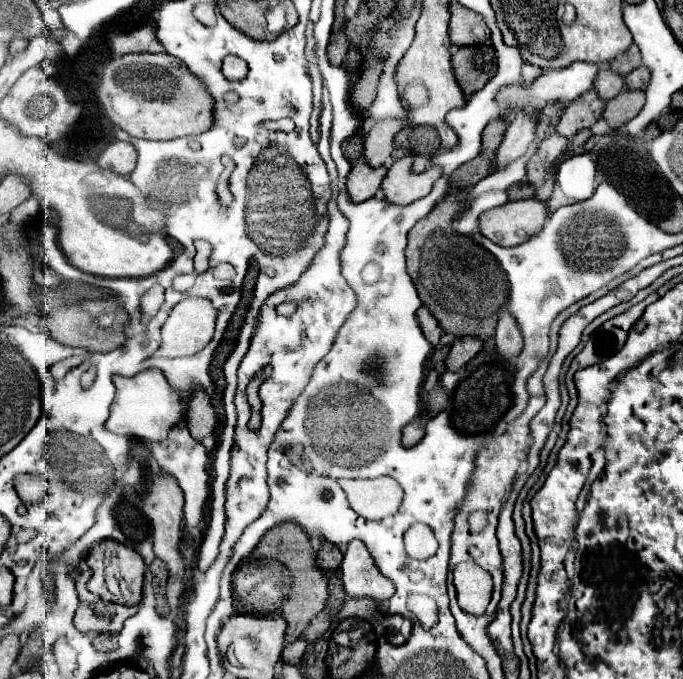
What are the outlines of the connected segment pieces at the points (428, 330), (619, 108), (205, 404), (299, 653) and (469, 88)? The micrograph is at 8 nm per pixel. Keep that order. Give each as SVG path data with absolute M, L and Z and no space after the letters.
M422 306L422 308L416 312L416 316L418 316L418 320L420 320L422 332L424 332L424 336L428 338L428 342L430 342L432 346L436 346L436 344L440 342L442 328L440 328L440 324L436 322L436 318L432 316L432 312L430 312L426 306Z
M622 90L616 98L608 100L602 118L608 120L608 124L616 130L640 112L640 108L644 106L644 100L646 100L644 90Z
M196 390L192 400L188 402L186 414L188 414L186 416L186 426L198 442L202 442L206 436L212 436L214 426L216 426L216 412L210 406L210 400L208 400L206 392Z
M296 640L296 642L292 642L292 644L288 644L286 648L284 648L284 654L282 654L282 660L286 660L286 662L300 662L302 660L302 656L304 656L304 652L306 652L306 646L308 646L308 642L306 640Z
M460 46L452 56L456 80L466 96L480 90L488 82L488 78L494 76L494 68L496 68L494 64L476 64L474 62L476 50L478 50L476 46Z

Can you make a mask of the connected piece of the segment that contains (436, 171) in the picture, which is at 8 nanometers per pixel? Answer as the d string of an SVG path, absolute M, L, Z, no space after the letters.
M408 154L396 160L388 168L388 174L382 182L386 200L394 204L410 204L418 198L424 198L432 190L434 180L442 176L440 166L430 166L422 174L416 174L412 172L412 164L414 164L414 154Z

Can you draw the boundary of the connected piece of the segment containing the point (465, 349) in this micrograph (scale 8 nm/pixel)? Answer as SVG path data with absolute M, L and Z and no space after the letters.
M464 336L458 338L448 354L446 366L450 372L458 372L470 358L474 358L482 348L482 340L480 338L472 338L472 336Z

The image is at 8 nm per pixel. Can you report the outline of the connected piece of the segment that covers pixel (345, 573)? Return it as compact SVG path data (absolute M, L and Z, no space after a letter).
M352 540L342 560L342 582L350 596L370 596L386 602L394 594L394 584L376 568L372 554L362 540Z

